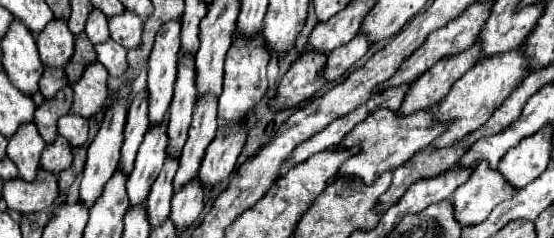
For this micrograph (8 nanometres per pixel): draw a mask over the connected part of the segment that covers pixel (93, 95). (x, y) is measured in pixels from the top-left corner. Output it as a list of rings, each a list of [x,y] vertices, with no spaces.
[[[98,62],[88,64],[82,78],[78,80],[78,84],[72,84],[72,88],[74,88],[72,112],[84,118],[92,118],[94,114],[102,112],[110,100],[108,72]]]

